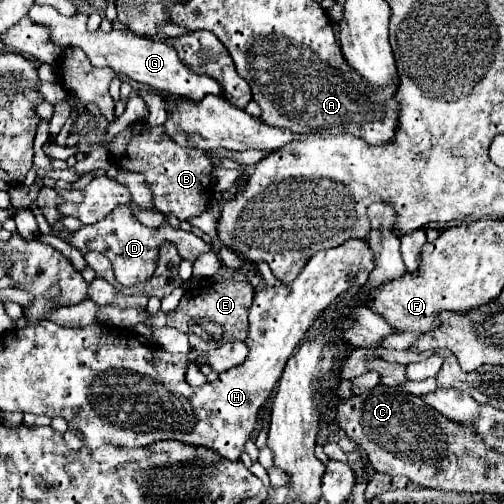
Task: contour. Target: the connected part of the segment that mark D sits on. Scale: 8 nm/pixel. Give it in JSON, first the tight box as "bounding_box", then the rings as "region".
{"bounding_box":[69,204,211,286],"region":[[[127,204],[117,206],[103,220],[95,222],[91,226],[83,226],[81,230],[73,232],[73,236],[69,238],[69,244],[79,248],[83,254],[87,250],[103,252],[113,264],[117,264],[117,280],[123,286],[135,286],[135,284],[141,284],[141,282],[145,282],[145,280],[149,280],[153,276],[159,246],[163,242],[167,242],[167,240],[171,240],[179,248],[179,254],[181,254],[183,260],[195,260],[201,252],[207,252],[211,248],[201,238],[197,238],[193,232],[185,232],[181,228],[177,230],[177,228],[171,228],[169,224],[165,224],[165,226],[161,226],[157,230],[139,224],[139,220],[133,216],[133,212],[129,210]]]}

